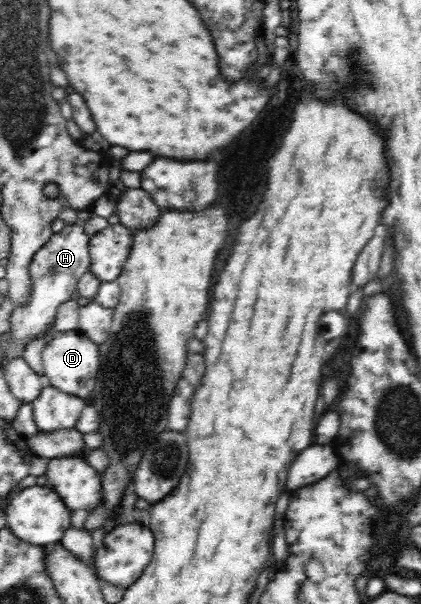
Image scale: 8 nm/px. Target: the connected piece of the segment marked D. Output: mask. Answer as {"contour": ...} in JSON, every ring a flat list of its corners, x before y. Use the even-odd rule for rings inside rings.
{"contour":[[53,329,52,339,42,351,44,380,59,391,69,392,71,395,81,396,90,400,95,390,96,376,100,371,99,343,95,343,89,336,79,330,57,331]]}

